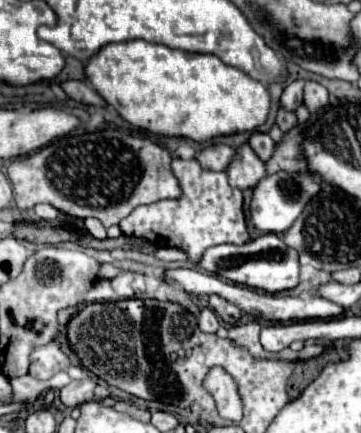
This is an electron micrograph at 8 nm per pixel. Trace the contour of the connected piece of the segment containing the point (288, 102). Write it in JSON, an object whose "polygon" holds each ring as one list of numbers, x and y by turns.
{"polygon":[[302,78,284,86,280,102,282,102,282,106,286,110,296,110,296,106,302,102,302,88,304,88,304,80]]}

